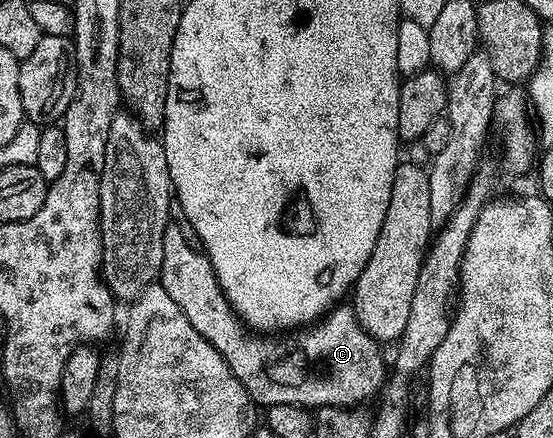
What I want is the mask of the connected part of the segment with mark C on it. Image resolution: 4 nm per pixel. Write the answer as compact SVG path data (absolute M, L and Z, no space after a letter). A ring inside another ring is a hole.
M169 224L164 229L162 268L158 284L166 288L170 300L174 300L178 308L182 308L186 320L194 324L198 336L205 338L218 352L218 356L226 360L230 372L238 376L242 388L246 388L246 392L257 407L267 408L272 405L290 404L305 408L322 406L356 408L360 406L359 402L368 402L376 393L379 395L385 389L384 354L380 351L383 350L381 343L371 338L362 328L351 305L337 304L315 324L289 329L285 333L288 334L285 338L279 338L280 334L276 332L250 333L244 318L237 314L236 309L228 302L207 254L190 248L174 224Z

